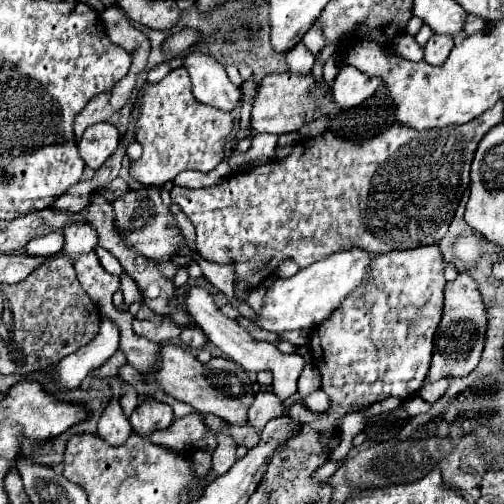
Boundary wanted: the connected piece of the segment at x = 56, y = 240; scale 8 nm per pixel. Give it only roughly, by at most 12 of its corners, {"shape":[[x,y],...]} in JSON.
{"shape":[[63,231],[35,237],[25,253],[53,257],[63,249]]}

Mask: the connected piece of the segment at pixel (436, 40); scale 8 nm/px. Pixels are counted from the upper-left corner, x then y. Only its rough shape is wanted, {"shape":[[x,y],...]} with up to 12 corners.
{"shape":[[433,35],[423,47],[429,65],[443,65],[455,37]]}

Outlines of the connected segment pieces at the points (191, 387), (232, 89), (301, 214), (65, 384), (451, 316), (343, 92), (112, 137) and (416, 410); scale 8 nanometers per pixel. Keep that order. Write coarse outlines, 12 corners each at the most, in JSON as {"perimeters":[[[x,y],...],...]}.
{"perimeters":[[[165,345],[153,387],[231,425],[249,425],[253,381],[235,361],[201,365]],[[193,53],[185,69],[197,101],[233,111],[241,89],[213,57]],[[503,101],[173,187],[205,261],[435,245]],[[101,317],[97,337],[51,375],[75,389],[119,349],[119,327]],[[467,273],[445,285],[427,383],[479,363],[487,307]],[[343,65],[331,91],[341,109],[369,99],[379,77]],[[111,123],[85,129],[77,143],[87,167],[99,169],[117,149]],[[411,397],[403,403],[413,417],[419,413],[427,413],[431,405],[421,397]]]}

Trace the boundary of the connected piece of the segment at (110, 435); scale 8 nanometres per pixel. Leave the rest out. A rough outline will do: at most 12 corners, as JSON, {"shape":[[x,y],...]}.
{"shape":[[113,399],[99,419],[97,435],[123,445],[133,429]]}

